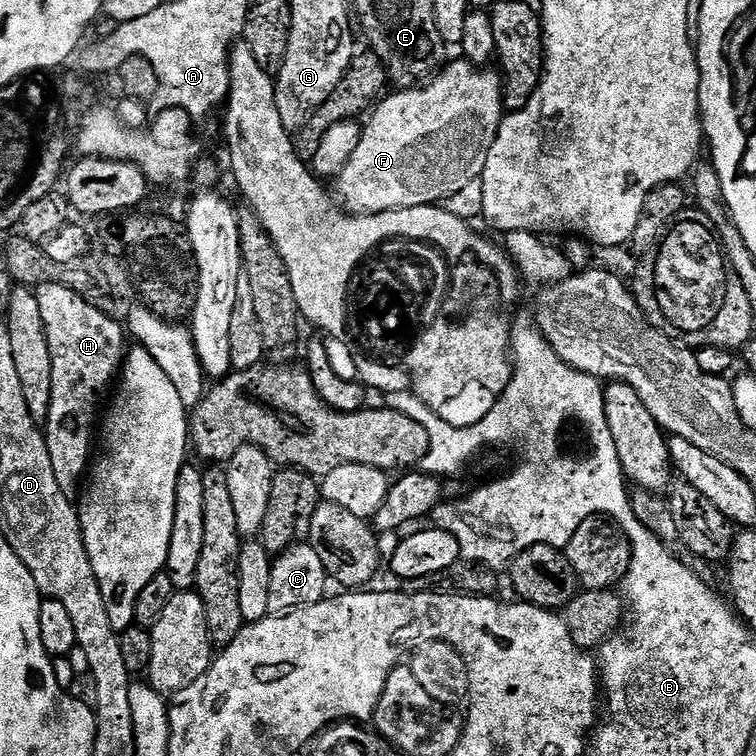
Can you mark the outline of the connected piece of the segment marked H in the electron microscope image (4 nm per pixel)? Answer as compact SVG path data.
M41 284L36 288L36 297L38 306L42 309L42 323L46 326L46 342L50 342L50 366L54 366L54 390L50 398L48 418L42 431L46 446L50 450L50 463L54 465L54 478L58 478L62 494L72 498L80 488L80 479L83 476L85 479L90 468L90 457L94 452L92 435L95 432L97 435L98 432L96 415L101 415L100 403L104 400L104 391L110 386L113 387L124 366L126 328L121 321L110 318L102 310L94 307L85 296L79 296L65 284Z

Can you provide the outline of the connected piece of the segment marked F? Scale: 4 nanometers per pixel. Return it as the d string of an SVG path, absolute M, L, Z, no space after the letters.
M458 58L453 64L452 61L445 63L438 75L435 78L429 79L423 86L417 86L407 90L396 90L393 91L393 96L385 95L375 105L375 108L377 107L376 113L369 118L368 125L366 123L363 125L360 133L360 141L358 142L358 150L354 150L354 154L350 154L350 162L346 162L346 166L341 170L338 177L340 196L344 199L345 204L343 207L352 214L367 214L369 212L389 212L395 208L405 208L406 206L440 204L446 198L450 198L450 194L458 194L458 190L463 190L468 183L479 180L481 174L484 173L486 158L490 154L490 146L494 146L494 138L498 134L500 124L504 121L506 115L504 86L501 73L499 71L490 71L487 67L475 66L468 59Z

